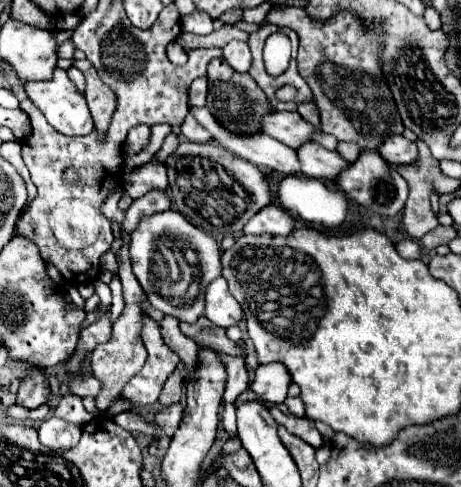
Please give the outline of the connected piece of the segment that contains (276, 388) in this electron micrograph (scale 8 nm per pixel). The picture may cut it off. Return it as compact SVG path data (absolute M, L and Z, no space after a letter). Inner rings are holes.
M268 363L268 365L258 365L250 389L256 395L260 395L264 401L280 405L288 397L290 383L292 383L292 379L284 365Z

